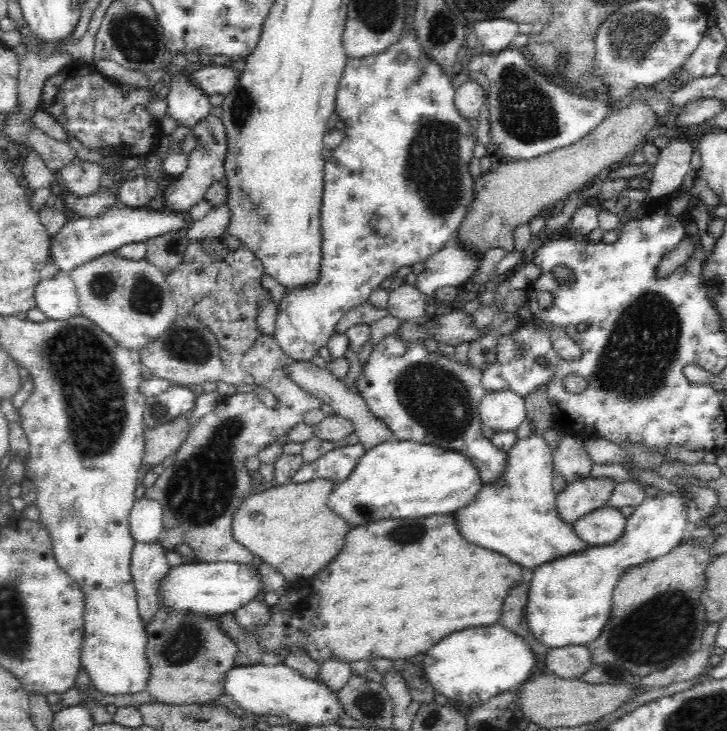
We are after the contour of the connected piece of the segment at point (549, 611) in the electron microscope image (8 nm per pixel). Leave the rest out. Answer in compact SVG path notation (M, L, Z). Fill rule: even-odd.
M680 492L666 494L666 496L660 494L656 498L649 498L648 495L640 506L636 507L636 512L626 520L622 536L614 543L604 546L588 546L582 552L562 556L562 558L541 564L533 569L534 576L530 582L528 602L524 608L526 629L531 634L531 638L549 650L568 646L585 646L594 641L602 632L602 628L605 628L606 620L609 620L615 584L618 584L623 572L630 567L664 556L680 543L684 528L688 524L684 502L686 502L686 496Z

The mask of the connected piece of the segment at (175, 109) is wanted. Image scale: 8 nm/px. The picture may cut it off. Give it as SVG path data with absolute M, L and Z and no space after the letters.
M190 68L178 71L172 77L166 99L169 106L167 116L174 118L178 127L186 127L190 129L189 132L193 132L194 126L210 115L211 106L209 97L188 81L186 73L190 73Z

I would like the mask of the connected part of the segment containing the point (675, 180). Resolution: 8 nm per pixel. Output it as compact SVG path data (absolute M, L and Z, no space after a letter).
M672 140L659 150L645 200L648 205L652 200L669 198L681 188L684 177L692 171L691 158L694 152L694 147L687 140Z

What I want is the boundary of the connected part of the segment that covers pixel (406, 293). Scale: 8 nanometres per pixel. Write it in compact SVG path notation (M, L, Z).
M400 285L389 293L387 311L390 316L398 320L416 323L415 320L420 318L431 317L426 313L428 302L423 299L422 293L414 289L412 285Z

